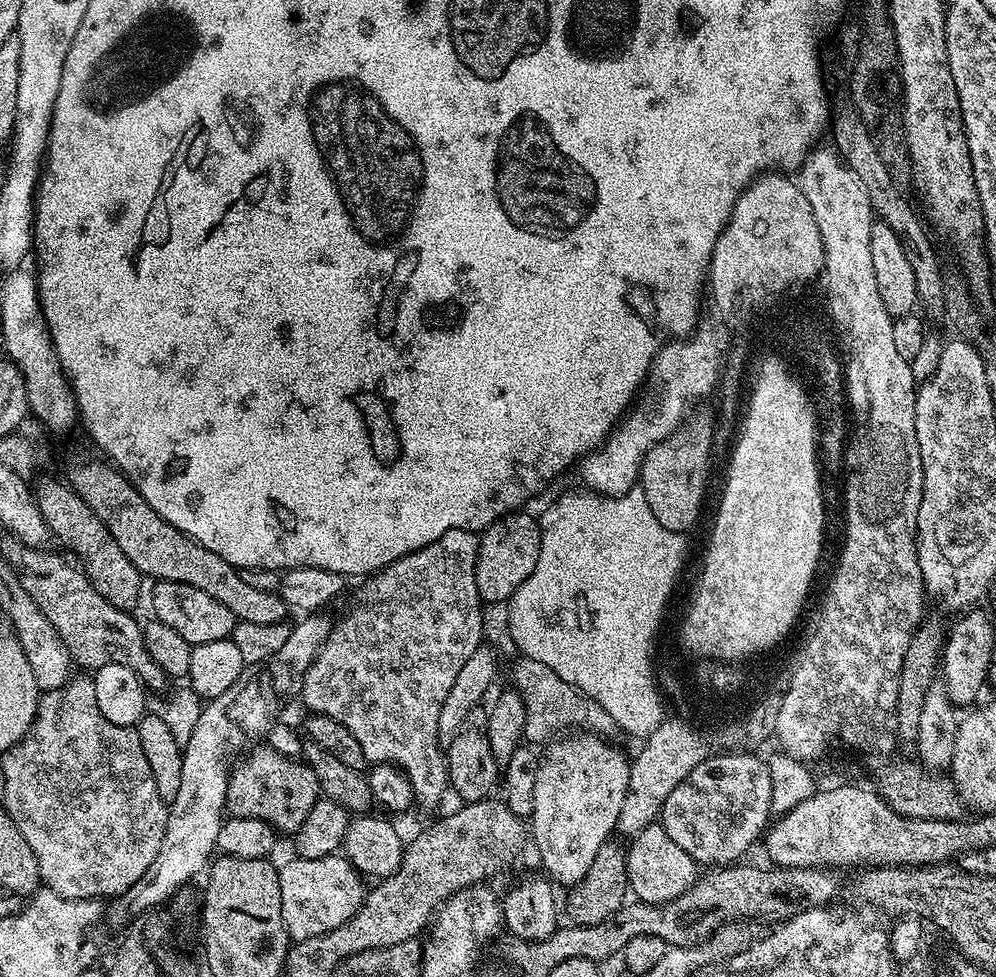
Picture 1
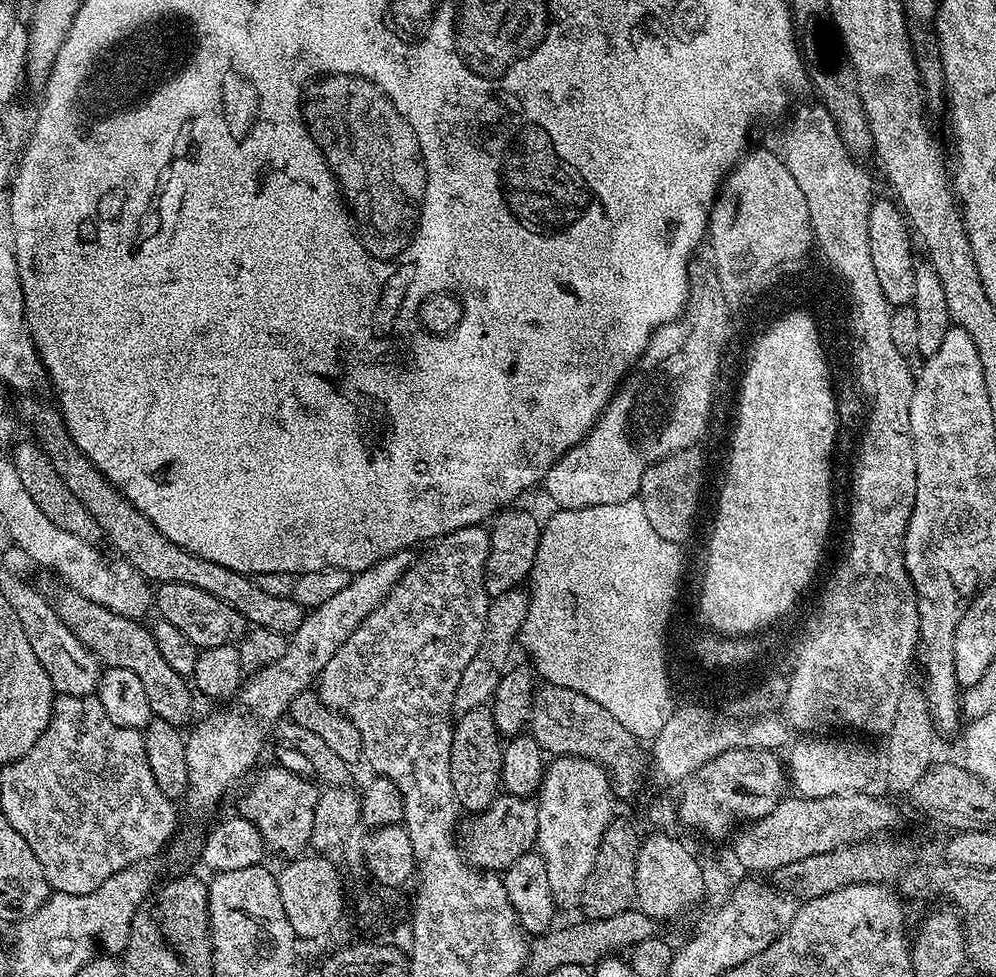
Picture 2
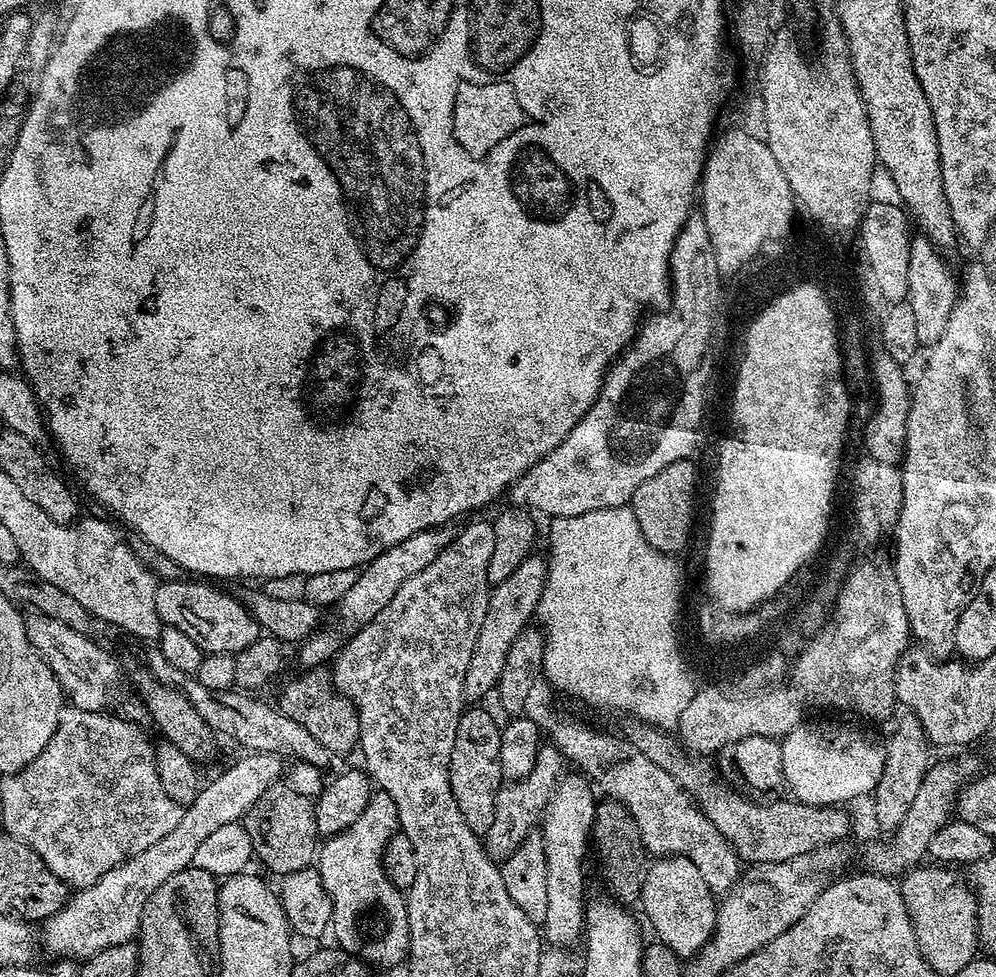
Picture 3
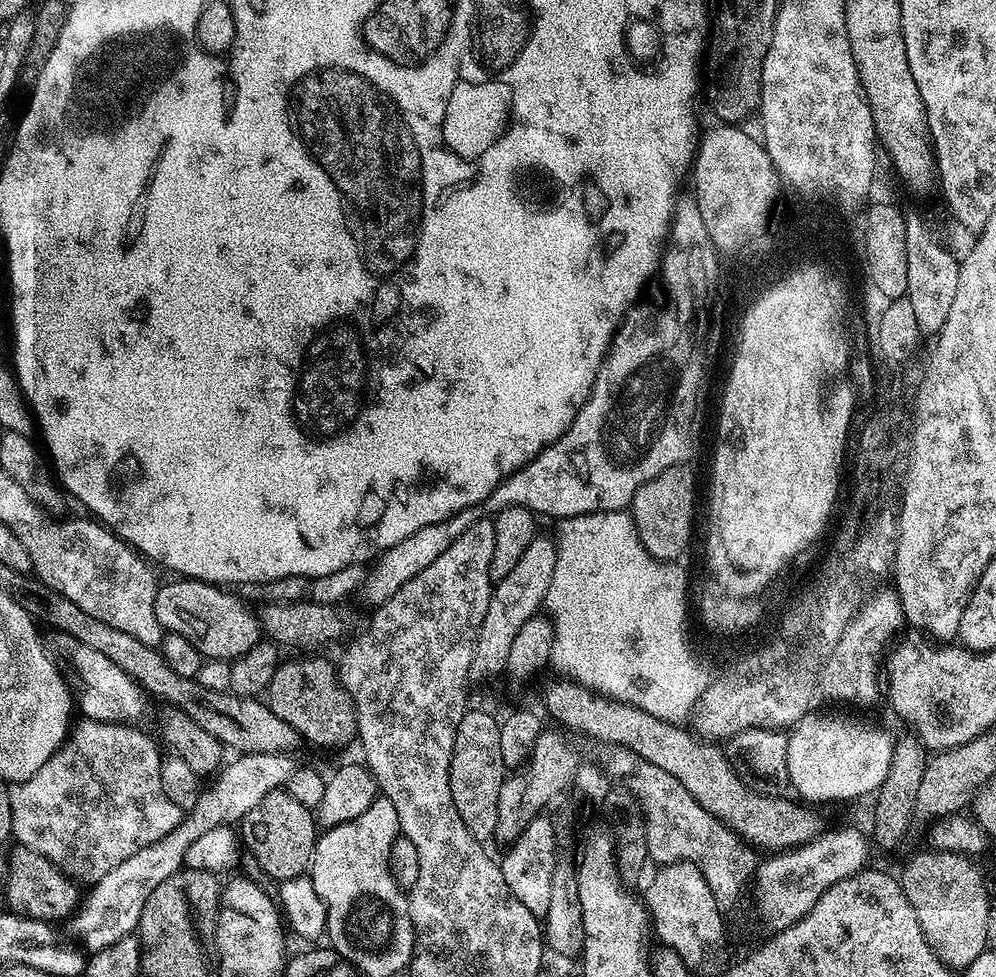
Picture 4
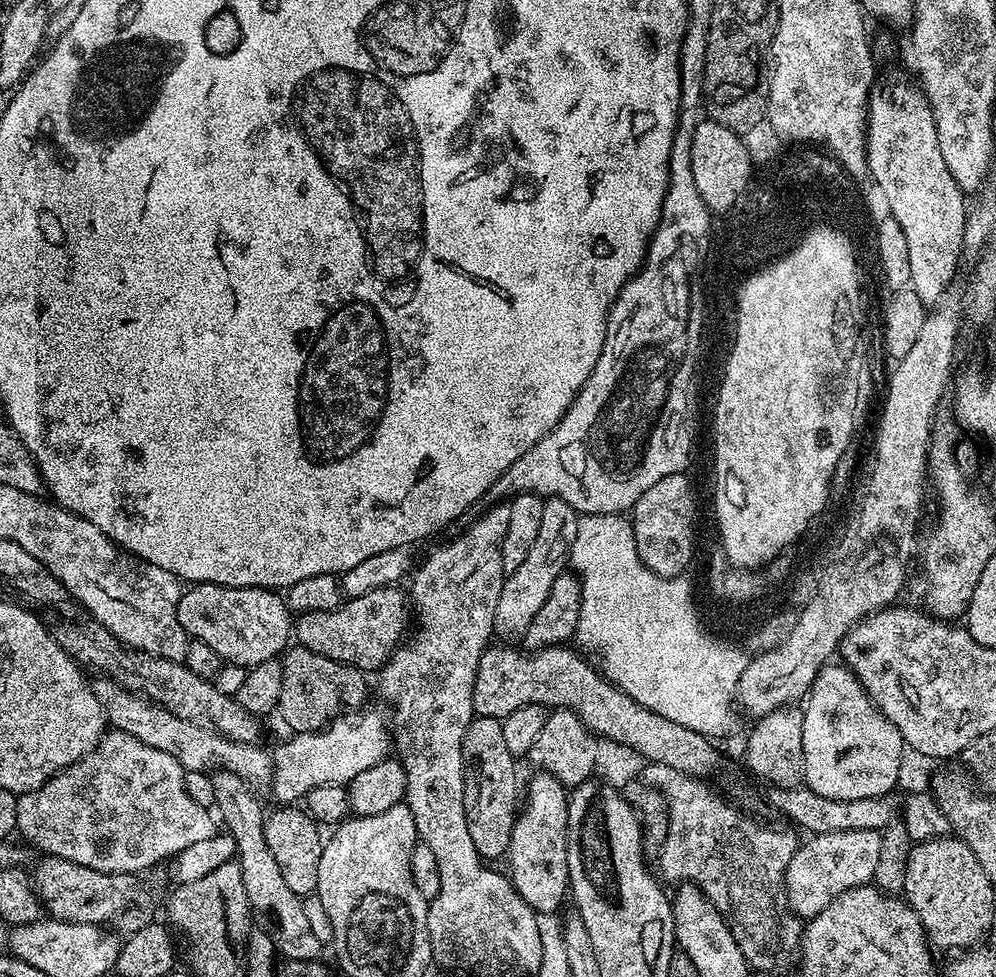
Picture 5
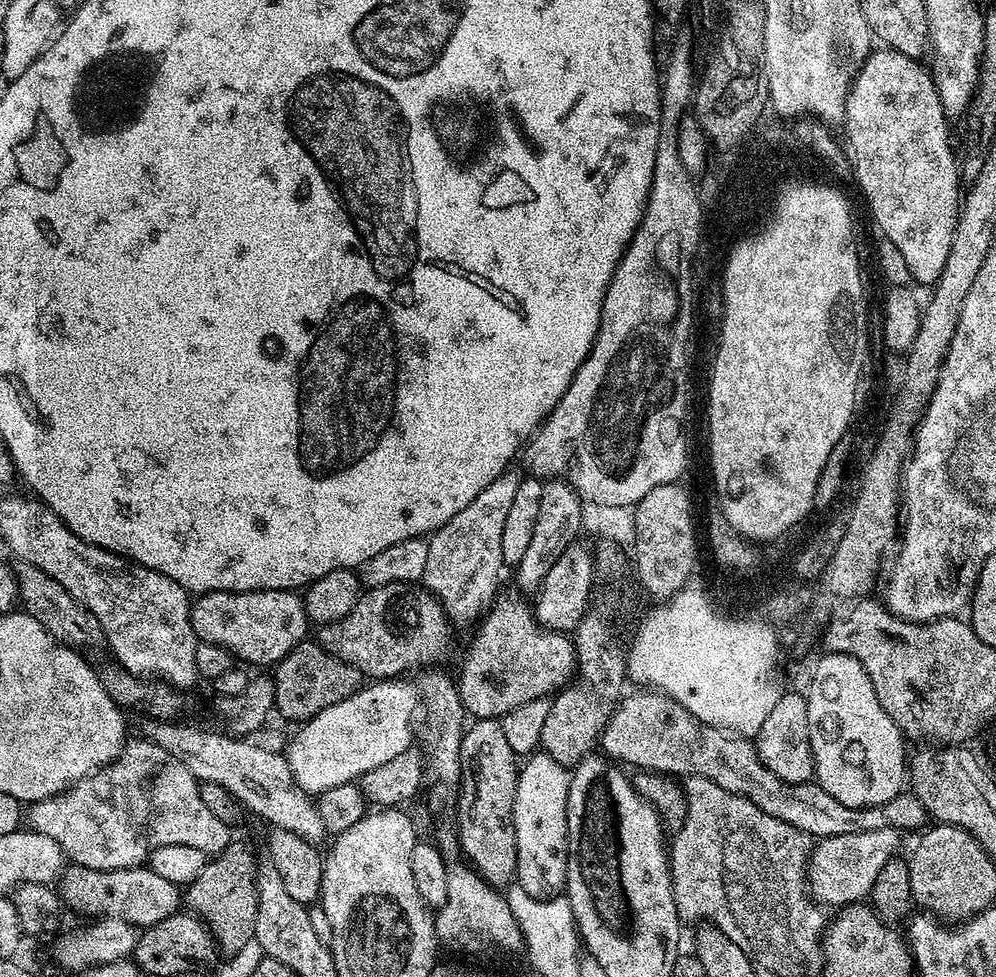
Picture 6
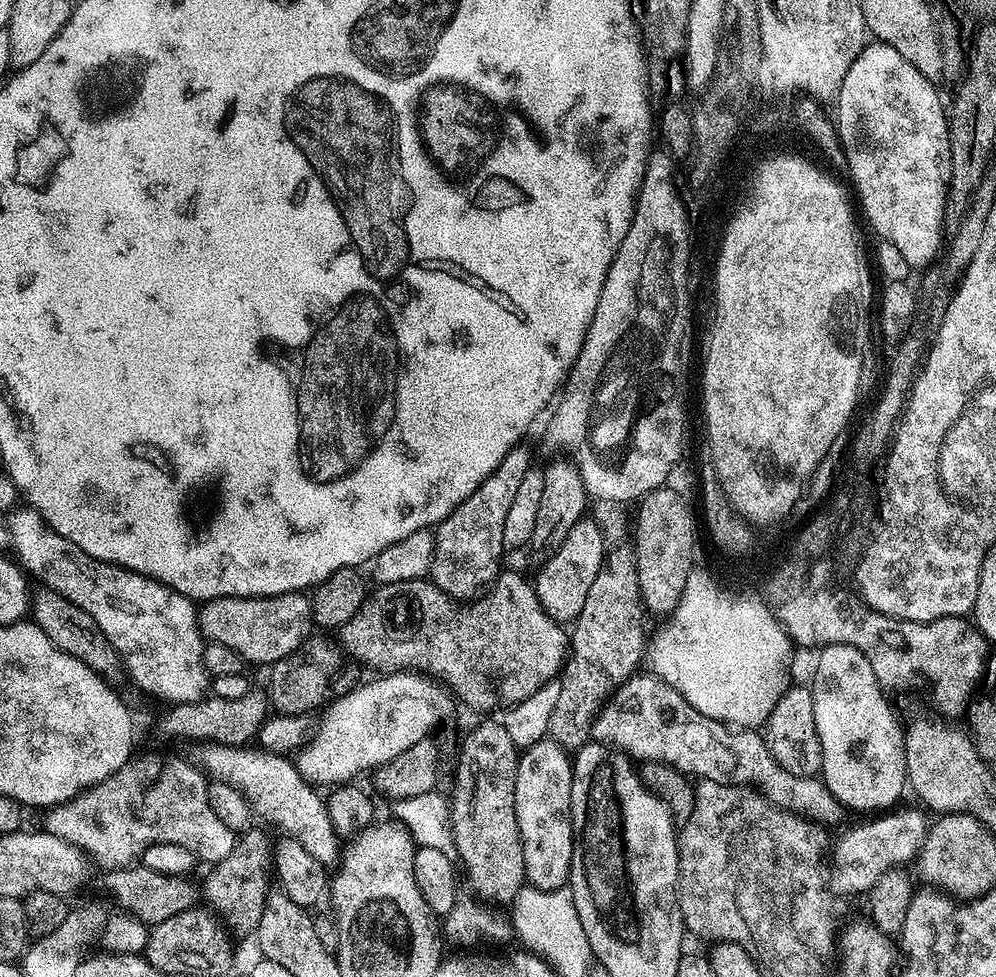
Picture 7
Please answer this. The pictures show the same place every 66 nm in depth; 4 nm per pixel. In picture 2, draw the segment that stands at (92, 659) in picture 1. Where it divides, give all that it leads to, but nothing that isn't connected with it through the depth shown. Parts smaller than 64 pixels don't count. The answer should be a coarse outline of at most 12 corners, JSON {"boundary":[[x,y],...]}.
{"boundary":[[70,587],[60,620],[101,665],[138,674],[153,709],[176,727],[194,692],[158,651],[151,627]]}

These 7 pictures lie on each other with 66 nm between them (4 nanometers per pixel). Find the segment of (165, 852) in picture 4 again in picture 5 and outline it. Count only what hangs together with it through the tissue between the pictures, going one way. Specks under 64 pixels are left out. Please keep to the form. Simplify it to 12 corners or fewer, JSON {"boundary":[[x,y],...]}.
{"boundary":[[348,710],[271,749],[270,789],[296,802],[390,752],[386,716]]}

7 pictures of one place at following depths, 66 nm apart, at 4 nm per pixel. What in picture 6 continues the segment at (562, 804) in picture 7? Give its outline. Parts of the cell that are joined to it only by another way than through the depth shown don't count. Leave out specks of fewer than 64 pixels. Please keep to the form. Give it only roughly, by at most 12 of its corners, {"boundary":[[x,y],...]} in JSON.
{"boundary":[[537,750],[514,794],[515,883],[568,882],[570,772]]}

